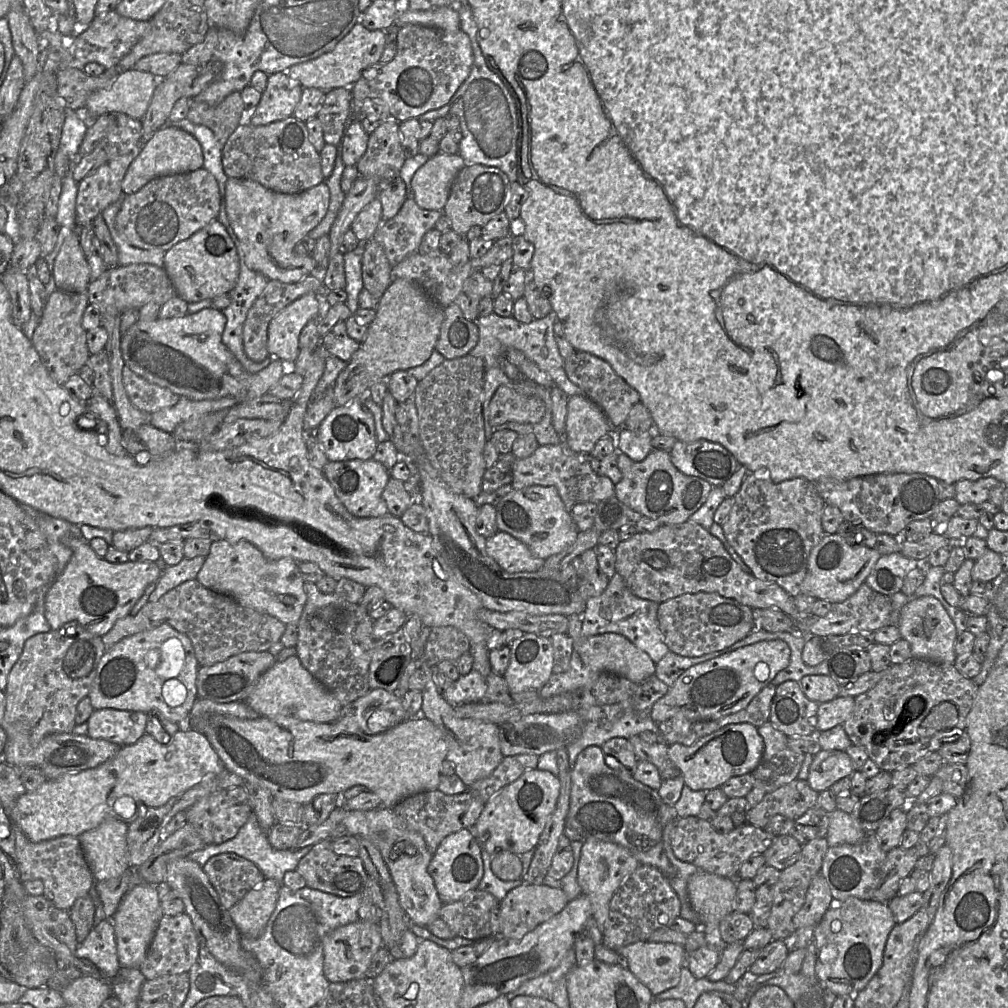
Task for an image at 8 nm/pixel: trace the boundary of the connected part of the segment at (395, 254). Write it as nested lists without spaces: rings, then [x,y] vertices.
[[[407,198],[394,217],[382,222],[373,239],[383,247],[386,257],[393,267],[419,250],[424,235],[435,228],[437,220],[442,215],[443,211],[423,209],[417,205],[414,198]]]

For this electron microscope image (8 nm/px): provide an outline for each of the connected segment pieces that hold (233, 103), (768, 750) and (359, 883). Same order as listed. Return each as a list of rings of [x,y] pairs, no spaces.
[[[233,92],[214,106],[191,99],[187,119],[211,130],[219,144],[224,146],[246,115],[240,92]]]
[[[769,721],[759,726],[757,730],[763,738],[764,750],[759,764],[751,772],[753,787],[760,788],[765,793],[769,793],[797,778],[805,754],[791,750],[787,745],[788,736],[777,730]]]
[[[326,839],[314,844],[300,859],[295,869],[305,880],[306,886],[340,897],[351,897],[362,893],[369,877],[358,856],[336,854],[332,849],[333,840]]]

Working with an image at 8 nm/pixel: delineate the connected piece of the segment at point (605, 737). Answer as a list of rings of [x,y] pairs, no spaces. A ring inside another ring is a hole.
[[[652,675],[639,684],[637,691],[630,699],[611,705],[592,705],[578,708],[576,712],[581,718],[580,734],[566,747],[570,768],[573,768],[577,756],[582,750],[589,746],[601,747],[611,738],[623,737],[629,739],[632,736],[639,736],[644,731],[651,731],[658,737],[657,742],[660,742],[658,723],[654,722],[649,714],[653,704],[665,695],[668,688],[655,675]]]

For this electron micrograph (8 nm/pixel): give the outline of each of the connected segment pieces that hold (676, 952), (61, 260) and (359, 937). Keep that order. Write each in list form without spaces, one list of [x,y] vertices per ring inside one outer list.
[[[638,941],[616,951],[626,958],[627,968],[650,990],[653,996],[678,985],[682,967],[687,965],[685,948],[675,943]]]
[[[78,231],[64,240],[53,265],[53,279],[57,289],[66,292],[84,292],[90,281],[87,258],[80,246]]]
[[[357,920],[328,932],[323,940],[323,973],[329,982],[345,982],[366,978],[375,953],[382,947],[379,923]]]

